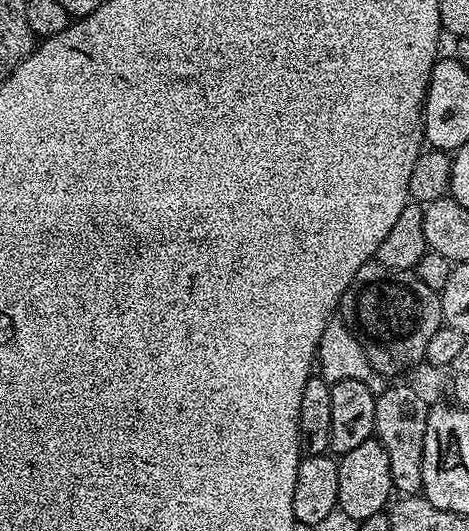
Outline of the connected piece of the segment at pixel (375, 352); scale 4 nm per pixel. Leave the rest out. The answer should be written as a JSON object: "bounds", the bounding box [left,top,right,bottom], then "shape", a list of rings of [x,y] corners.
{"bounds":[340,260,444,376],"shape":[[[377,260],[363,264],[360,272],[356,272],[352,284],[348,284],[342,297],[340,318],[358,338],[368,360],[374,366],[375,375],[378,376],[402,374],[405,370],[412,369],[417,362],[421,363],[426,357],[428,339],[444,324],[439,291],[428,288],[428,284],[420,284],[420,280],[412,272],[389,270],[381,266]]]}

